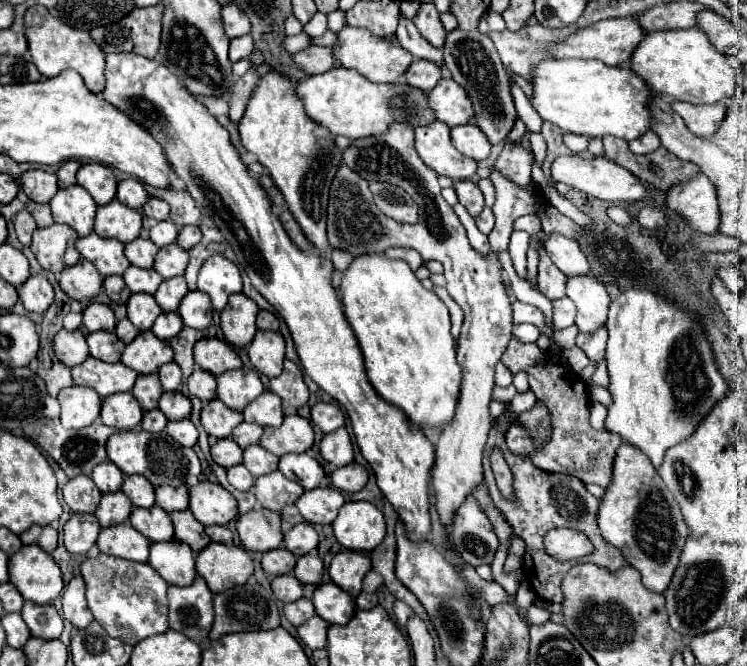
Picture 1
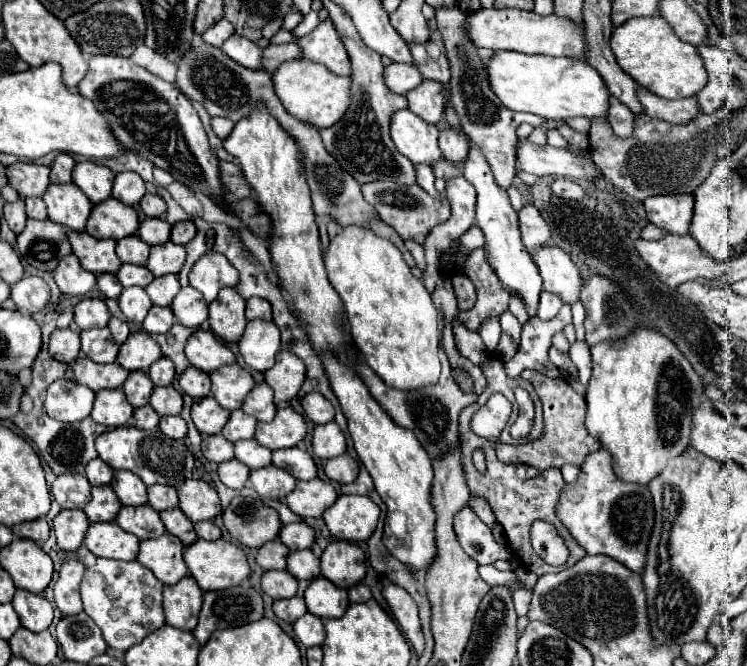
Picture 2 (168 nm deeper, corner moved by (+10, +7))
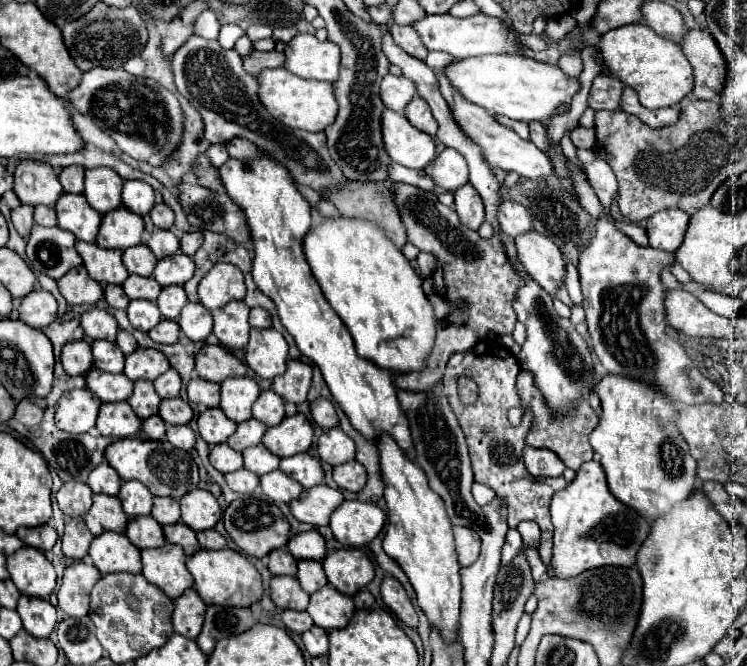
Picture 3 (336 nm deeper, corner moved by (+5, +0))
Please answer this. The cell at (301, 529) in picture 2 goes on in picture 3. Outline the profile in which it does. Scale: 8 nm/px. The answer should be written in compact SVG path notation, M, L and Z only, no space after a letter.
M318 530L294 534L288 542L288 550L296 560L322 560L326 556L326 544Z

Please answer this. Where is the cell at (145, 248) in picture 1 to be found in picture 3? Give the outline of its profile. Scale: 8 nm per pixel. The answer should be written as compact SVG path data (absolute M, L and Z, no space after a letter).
M138 244L132 246L130 250L126 250L122 254L122 262L126 266L126 270L130 274L138 274L138 276L152 276L154 266L156 266L156 256L154 252L146 246L146 244Z

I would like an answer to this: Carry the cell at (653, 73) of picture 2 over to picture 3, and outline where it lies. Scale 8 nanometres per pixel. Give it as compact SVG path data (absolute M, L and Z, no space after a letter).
M628 24L606 32L604 36L600 36L598 54L610 74L638 92L638 98L646 108L676 106L684 96L692 92L692 66L690 62L686 62L680 46L676 42L660 38L644 24Z

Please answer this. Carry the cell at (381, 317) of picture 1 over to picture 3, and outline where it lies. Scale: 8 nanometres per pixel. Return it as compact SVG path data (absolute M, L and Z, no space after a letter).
M344 216L322 218L306 232L304 256L328 304L348 326L356 344L356 352L362 358L368 358L380 368L386 368L394 374L424 368L436 336L434 310L422 290L422 280L404 258L404 254L394 246L394 242L390 242L386 234L382 234L382 230L374 228L374 224L366 220Z

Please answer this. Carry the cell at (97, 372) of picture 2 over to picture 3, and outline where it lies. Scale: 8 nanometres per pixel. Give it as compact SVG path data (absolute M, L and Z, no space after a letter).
M92 368L86 374L88 388L102 400L102 402L120 402L128 400L132 394L134 382L130 382L124 374L110 374L98 368Z

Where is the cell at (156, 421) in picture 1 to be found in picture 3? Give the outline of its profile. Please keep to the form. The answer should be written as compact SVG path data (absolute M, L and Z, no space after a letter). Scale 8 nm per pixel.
M150 416L142 422L142 434L150 440L164 440L166 438L166 424L160 416Z

